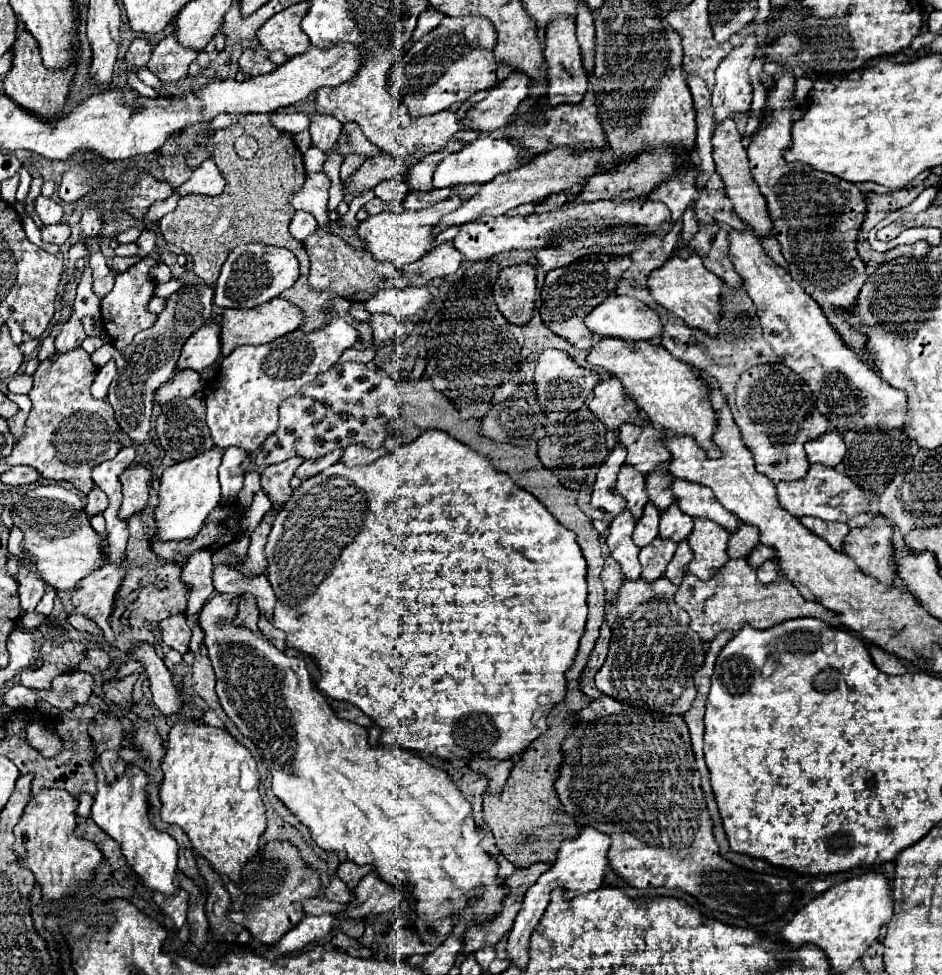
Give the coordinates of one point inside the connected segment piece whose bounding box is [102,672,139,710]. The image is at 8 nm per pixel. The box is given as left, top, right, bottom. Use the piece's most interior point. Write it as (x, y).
(118, 691)

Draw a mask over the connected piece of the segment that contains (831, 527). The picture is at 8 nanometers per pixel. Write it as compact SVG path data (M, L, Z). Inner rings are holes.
M804 516L800 518L800 522L804 524L804 528L812 530L816 536L826 540L834 550L842 550L842 538L850 530L844 522L828 522L828 520L820 520L814 516Z

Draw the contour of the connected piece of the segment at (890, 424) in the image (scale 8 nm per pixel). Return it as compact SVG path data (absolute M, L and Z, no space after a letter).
M750 226L744 230L730 230L728 242L730 260L742 276L746 292L754 300L768 344L778 358L810 386L818 410L828 418L830 426L840 430L864 430L872 426L880 430L906 430L906 392L884 382L872 366L866 366L862 358L854 356L854 350L844 346L826 314L822 314L818 302L790 278L786 268L778 266L764 252Z

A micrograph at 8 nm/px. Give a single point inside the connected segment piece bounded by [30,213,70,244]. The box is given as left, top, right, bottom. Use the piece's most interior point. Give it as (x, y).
(59, 233)

